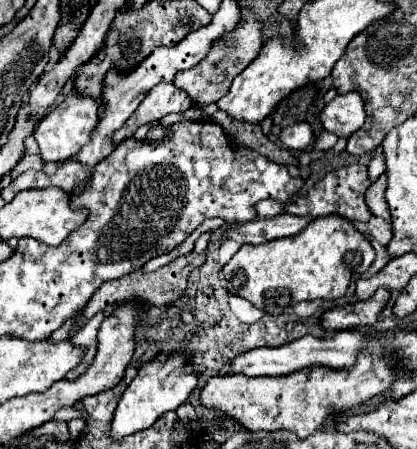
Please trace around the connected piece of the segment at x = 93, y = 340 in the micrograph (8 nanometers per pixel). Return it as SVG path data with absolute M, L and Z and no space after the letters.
M97 313L97 315L71 339L75 347L84 347L86 352L83 359L81 359L81 363L79 363L77 367L73 367L73 369L65 375L65 379L75 379L75 377L79 377L79 375L85 373L87 367L93 363L97 351L99 325L101 325L103 319L105 319L105 313Z

